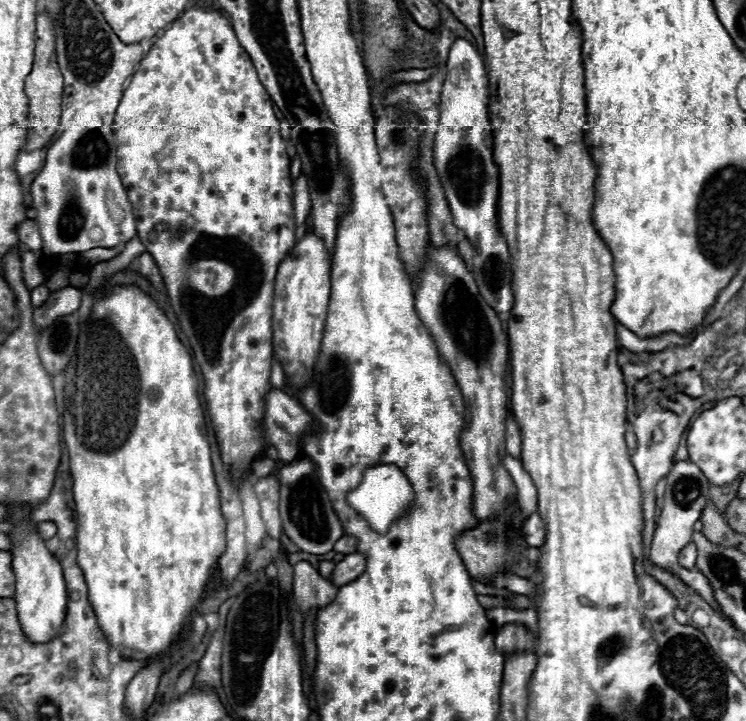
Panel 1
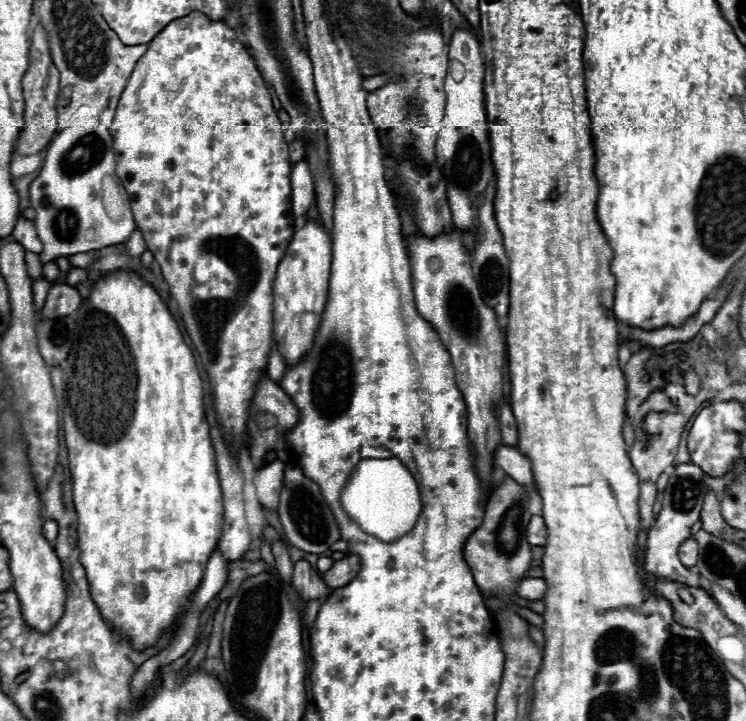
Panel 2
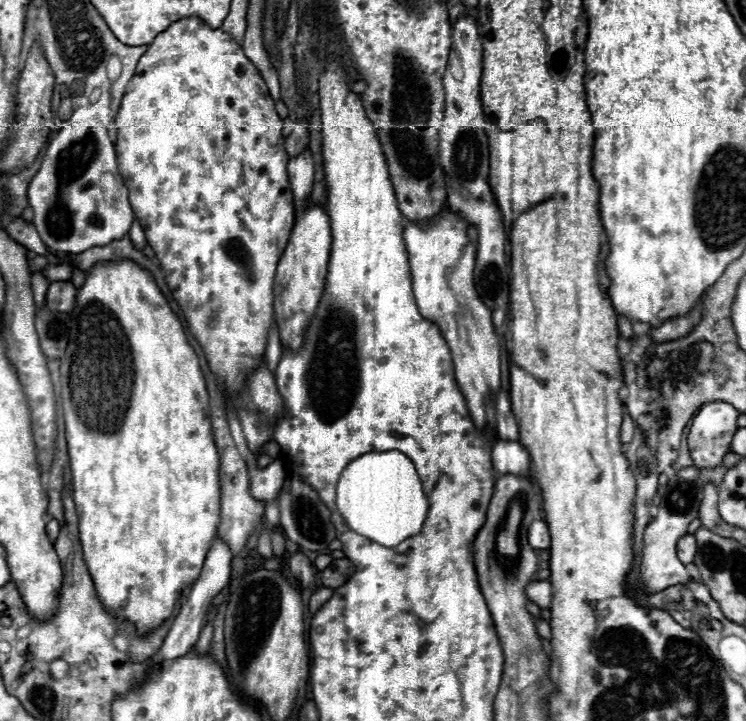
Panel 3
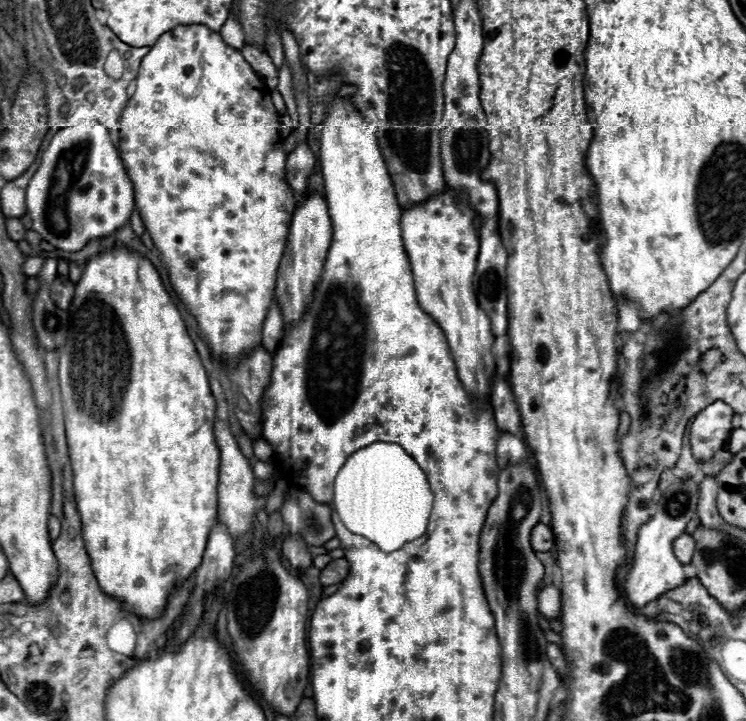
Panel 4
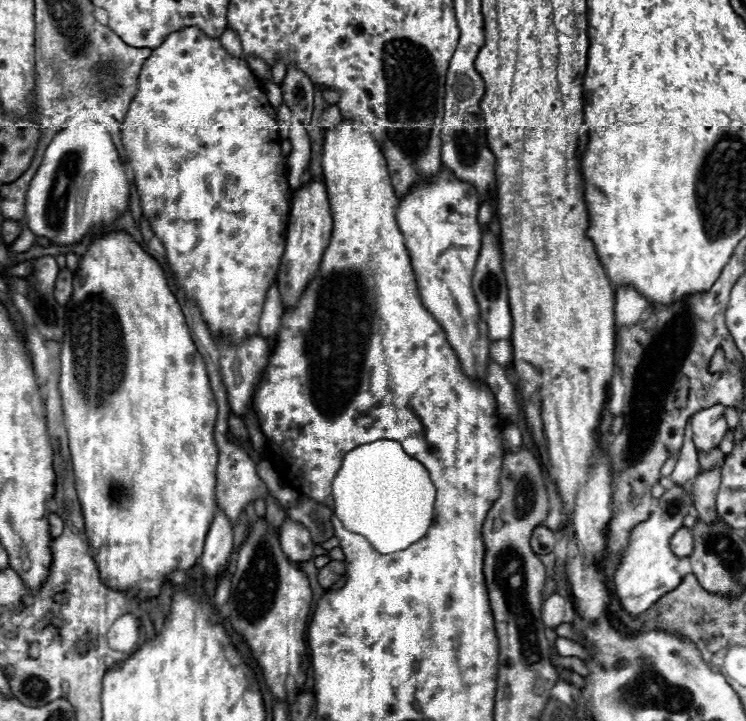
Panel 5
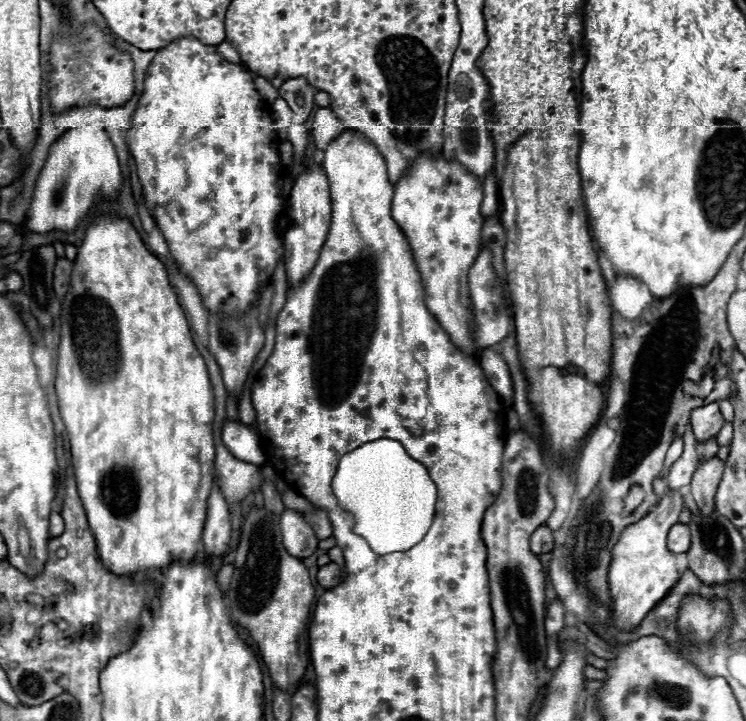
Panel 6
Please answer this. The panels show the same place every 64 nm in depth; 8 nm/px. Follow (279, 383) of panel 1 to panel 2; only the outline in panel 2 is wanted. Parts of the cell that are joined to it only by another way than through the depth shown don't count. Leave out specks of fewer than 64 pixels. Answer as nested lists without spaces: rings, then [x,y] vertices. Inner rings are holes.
[[[274,346],[270,352],[270,362],[268,362],[268,378],[278,384],[282,380],[282,376],[284,376],[284,360]]]

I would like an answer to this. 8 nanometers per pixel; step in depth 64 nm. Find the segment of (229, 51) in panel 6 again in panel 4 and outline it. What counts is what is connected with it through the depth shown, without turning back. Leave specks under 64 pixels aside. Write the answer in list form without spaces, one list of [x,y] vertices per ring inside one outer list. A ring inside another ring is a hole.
[[[230,14],[230,18],[224,22],[224,26],[220,28],[220,34],[222,34],[224,42],[236,50],[240,50],[244,46],[244,30],[234,14]]]

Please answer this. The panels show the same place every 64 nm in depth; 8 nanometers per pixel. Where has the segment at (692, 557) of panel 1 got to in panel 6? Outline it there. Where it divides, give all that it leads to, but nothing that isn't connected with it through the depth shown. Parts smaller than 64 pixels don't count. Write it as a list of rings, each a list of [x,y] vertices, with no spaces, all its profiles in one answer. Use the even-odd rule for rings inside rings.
[[[676,524],[668,534],[668,548],[674,554],[682,554],[682,552],[690,550],[690,544],[692,544],[690,528],[686,524]]]

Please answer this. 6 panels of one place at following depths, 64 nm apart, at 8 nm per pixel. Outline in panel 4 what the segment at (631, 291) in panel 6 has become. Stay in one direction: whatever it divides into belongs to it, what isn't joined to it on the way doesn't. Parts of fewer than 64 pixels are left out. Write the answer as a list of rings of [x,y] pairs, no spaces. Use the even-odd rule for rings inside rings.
[[[620,302],[618,304],[618,330],[620,332],[636,332],[640,328],[640,316],[636,304]]]

